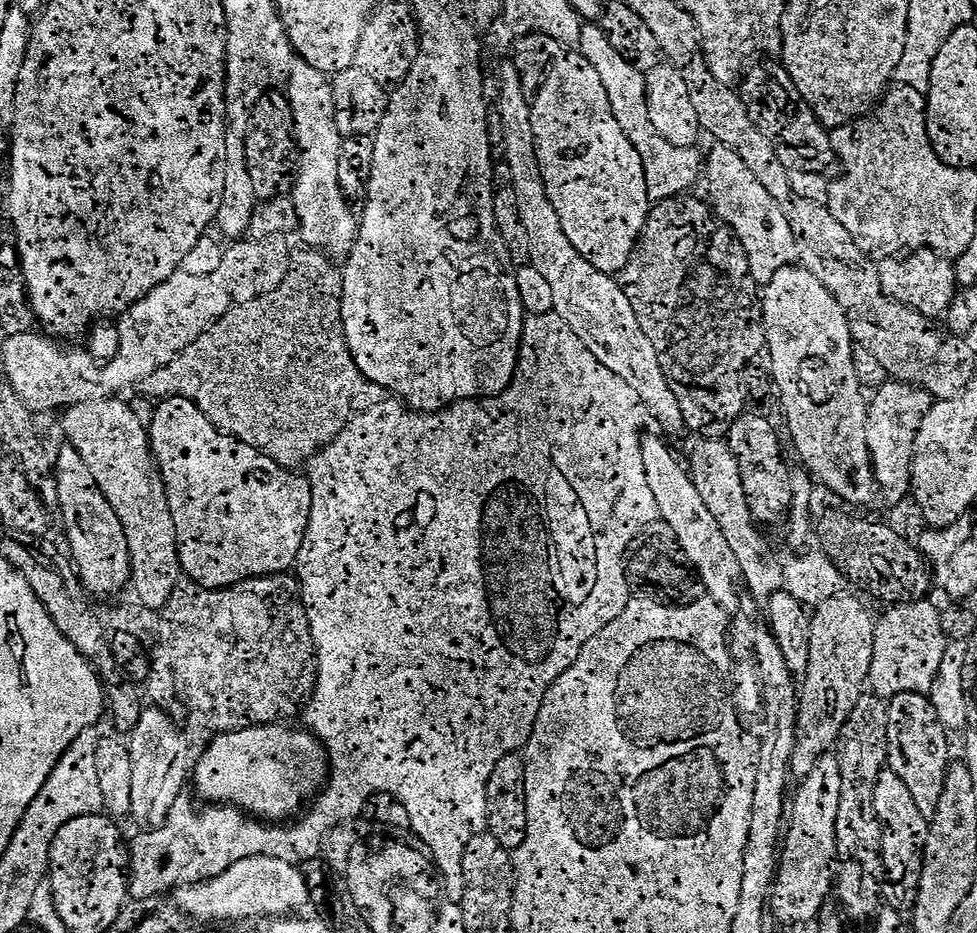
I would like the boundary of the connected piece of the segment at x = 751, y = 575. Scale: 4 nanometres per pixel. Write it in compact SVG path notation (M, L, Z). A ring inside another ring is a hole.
M695 434L685 438L688 439L684 442L684 448L690 452L688 460L686 459L689 475L707 510L710 514L714 514L719 529L722 530L722 536L740 566L741 579L750 591L751 597L762 604L774 593L786 593L796 598L802 605L810 606L815 600L829 600L837 595L839 588L836 587L839 586L840 580L842 581L842 573L837 568L835 559L826 552L815 554L807 546L809 537L814 533L813 524L816 520L815 515L810 515L814 509L811 499L814 482L811 473L806 470L795 473L793 500L782 528L785 530L785 537L780 542L771 541L750 515L740 466L728 442L719 437ZM814 590L816 590L815 598Z

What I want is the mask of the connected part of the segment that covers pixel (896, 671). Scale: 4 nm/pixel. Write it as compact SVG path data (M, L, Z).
M920 600L914 605L908 603L889 607L892 609L885 614L884 621L876 624L872 651L876 663L874 672L880 675L881 682L888 688L928 694L932 676L942 666L950 640L940 625L939 607L935 608L928 600Z

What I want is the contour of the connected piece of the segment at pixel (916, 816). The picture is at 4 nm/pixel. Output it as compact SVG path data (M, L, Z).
M890 770L880 773L876 789L872 795L878 810L880 824L884 828L884 871L890 885L890 896L902 903L911 905L917 889L920 888L920 875L924 865L924 839L928 837L929 817L918 810L914 794L906 787L906 782Z

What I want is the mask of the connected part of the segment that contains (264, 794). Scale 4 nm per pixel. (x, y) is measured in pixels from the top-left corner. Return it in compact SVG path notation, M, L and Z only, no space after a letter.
M279 723L234 732L234 768L218 768L218 772L194 772L197 794L208 800L204 802L209 805L238 808L261 822L291 821L305 807L309 797L320 788L325 775L326 752L311 732L295 732L288 727L292 726Z

